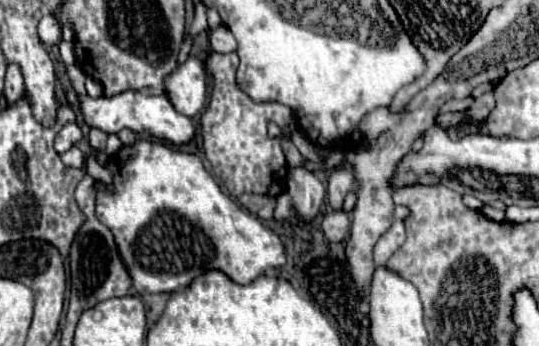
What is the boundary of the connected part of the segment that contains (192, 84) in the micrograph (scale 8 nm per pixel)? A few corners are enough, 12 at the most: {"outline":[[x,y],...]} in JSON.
{"outline":[[189,57],[165,77],[171,105],[187,117],[207,101],[207,73]]}

